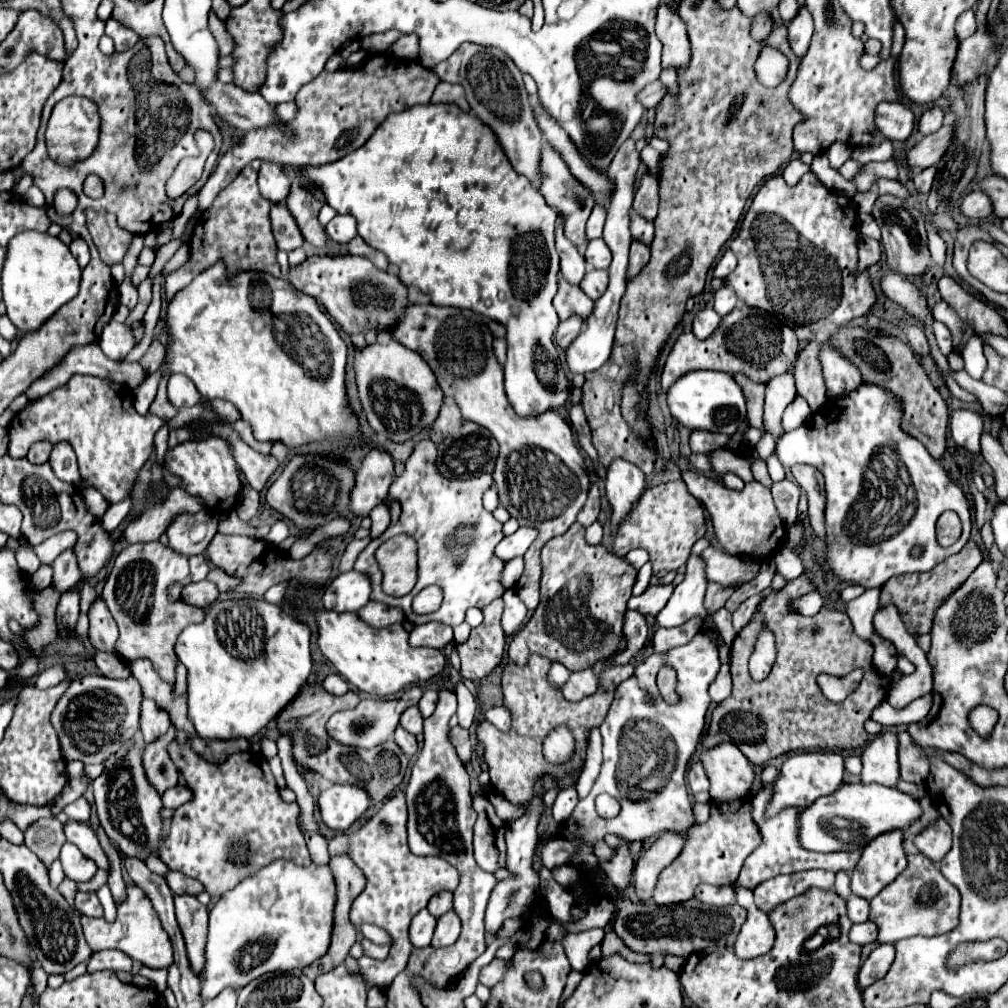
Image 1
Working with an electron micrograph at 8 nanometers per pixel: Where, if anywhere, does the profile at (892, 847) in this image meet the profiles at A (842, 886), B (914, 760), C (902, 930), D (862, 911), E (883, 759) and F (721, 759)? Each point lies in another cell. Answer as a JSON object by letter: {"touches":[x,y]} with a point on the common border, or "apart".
{"A":{"touches":[849,884]},"B":"apart","C":{"touches":[893,880]},"D":{"touches":[861,897]},"E":"apart","F":"apart"}

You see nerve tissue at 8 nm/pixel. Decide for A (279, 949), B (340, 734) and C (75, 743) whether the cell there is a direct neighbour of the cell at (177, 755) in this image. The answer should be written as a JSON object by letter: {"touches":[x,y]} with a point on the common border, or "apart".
{"A":{"touches":[261,868]},"B":"apart","C":{"touches":[140,684]}}

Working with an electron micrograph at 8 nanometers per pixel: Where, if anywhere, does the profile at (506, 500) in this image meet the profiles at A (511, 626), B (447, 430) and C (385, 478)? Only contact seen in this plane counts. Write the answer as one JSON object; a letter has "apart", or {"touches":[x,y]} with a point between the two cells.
{"A":{"touches":[521,600]},"B":{"touches":[480,426]},"C":"apart"}

